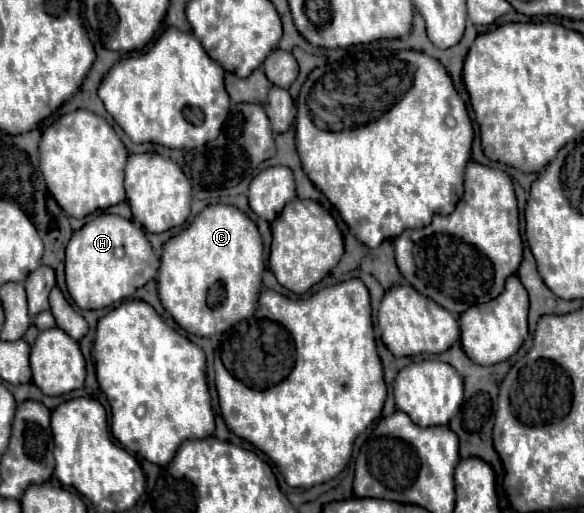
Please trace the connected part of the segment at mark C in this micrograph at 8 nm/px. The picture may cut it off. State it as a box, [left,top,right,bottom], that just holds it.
[157,205,264,337]

